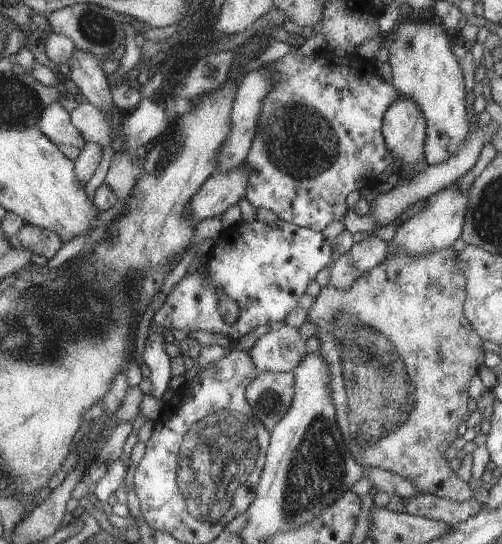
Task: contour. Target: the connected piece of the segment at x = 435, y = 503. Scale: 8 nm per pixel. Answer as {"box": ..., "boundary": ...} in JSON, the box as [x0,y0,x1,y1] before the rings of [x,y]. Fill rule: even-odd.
{"box":[402,493,482,528],"boundary":[[[421,493],[403,499],[402,512],[439,521],[449,528],[453,528],[465,519],[469,519],[470,516],[477,514],[481,508],[482,506],[473,496],[463,502],[455,502]]]}

